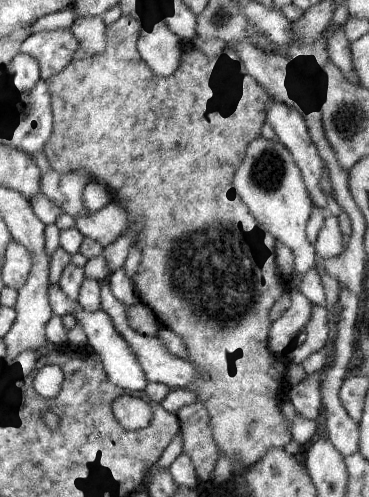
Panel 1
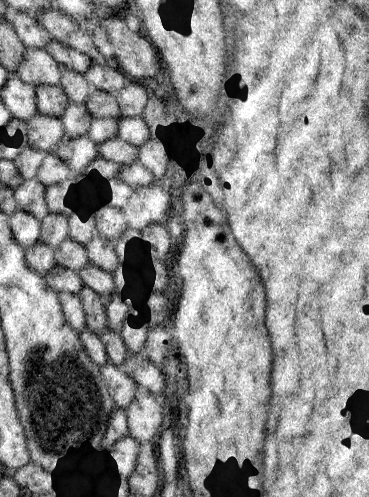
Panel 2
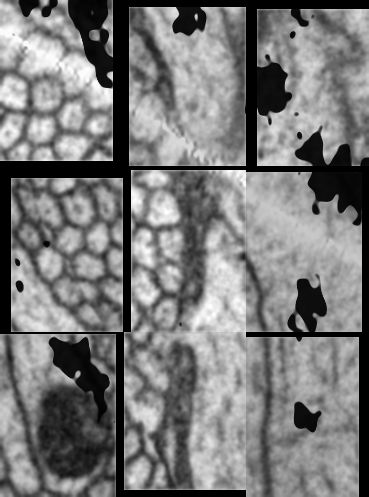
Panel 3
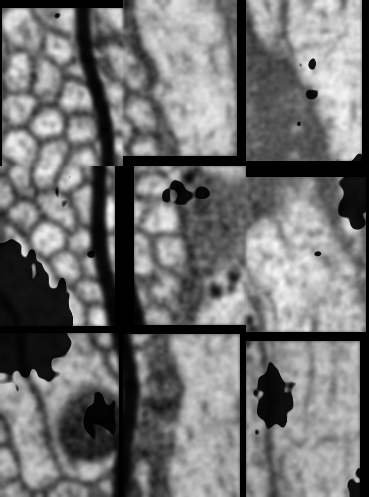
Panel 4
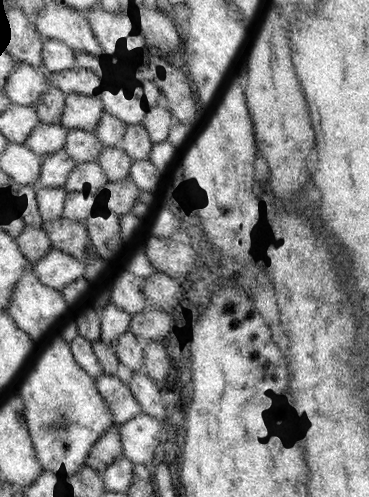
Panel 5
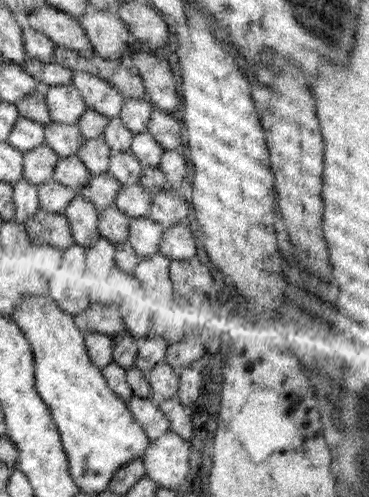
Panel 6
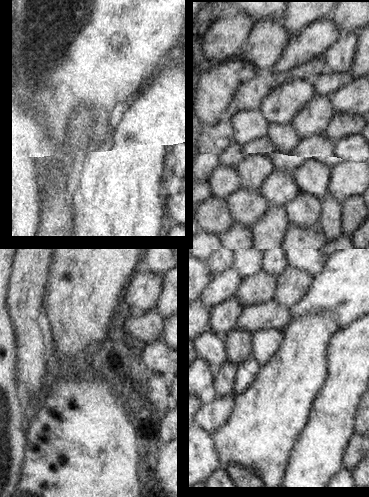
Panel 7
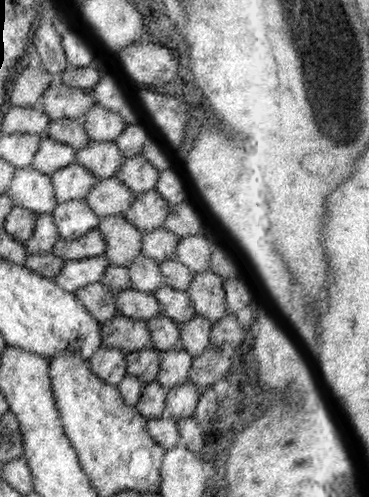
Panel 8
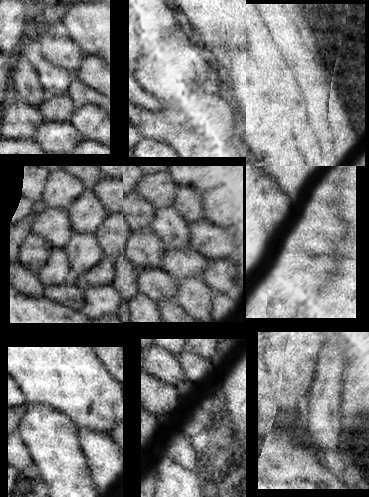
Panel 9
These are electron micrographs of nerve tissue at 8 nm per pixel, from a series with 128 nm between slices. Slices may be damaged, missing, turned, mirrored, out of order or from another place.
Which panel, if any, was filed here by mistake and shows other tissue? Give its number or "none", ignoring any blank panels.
1

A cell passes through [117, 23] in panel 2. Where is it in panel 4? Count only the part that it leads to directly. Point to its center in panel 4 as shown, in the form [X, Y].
[127, 60]

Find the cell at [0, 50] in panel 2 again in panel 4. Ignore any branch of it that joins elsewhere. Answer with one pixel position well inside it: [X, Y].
[50, 78]

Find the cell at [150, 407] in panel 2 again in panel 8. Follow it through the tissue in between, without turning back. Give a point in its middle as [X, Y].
[183, 479]

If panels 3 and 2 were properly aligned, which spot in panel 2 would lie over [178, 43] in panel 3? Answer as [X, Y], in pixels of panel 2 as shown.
[183, 52]

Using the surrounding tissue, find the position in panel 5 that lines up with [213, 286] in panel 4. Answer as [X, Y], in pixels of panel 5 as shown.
[202, 284]

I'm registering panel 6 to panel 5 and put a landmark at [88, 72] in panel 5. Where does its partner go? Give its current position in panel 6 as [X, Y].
[64, 58]

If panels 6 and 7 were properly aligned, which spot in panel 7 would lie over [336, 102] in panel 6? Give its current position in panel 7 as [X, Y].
[48, 90]

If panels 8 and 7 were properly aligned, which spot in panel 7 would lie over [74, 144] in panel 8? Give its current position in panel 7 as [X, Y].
[331, 146]

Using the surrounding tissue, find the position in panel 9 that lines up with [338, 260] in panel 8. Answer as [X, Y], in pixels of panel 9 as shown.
[322, 210]

